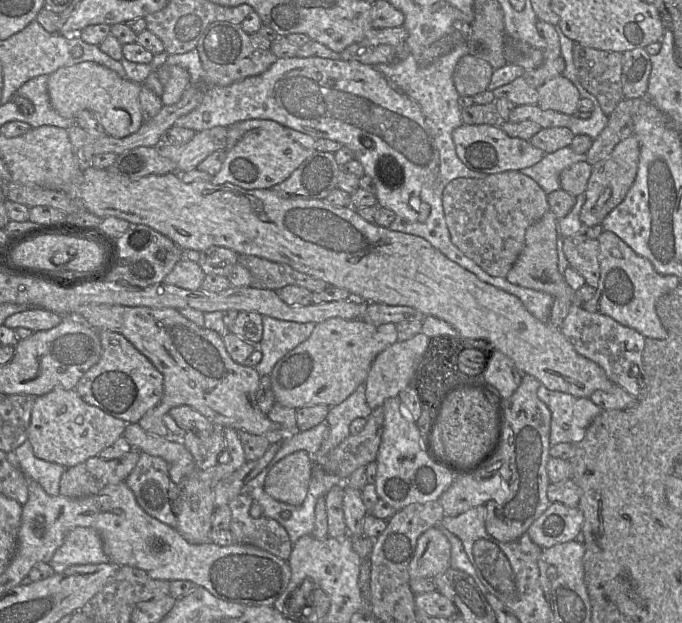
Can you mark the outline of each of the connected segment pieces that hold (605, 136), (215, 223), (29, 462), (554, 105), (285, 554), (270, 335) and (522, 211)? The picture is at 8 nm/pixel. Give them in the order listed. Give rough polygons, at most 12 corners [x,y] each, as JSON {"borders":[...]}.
{"borders":[[[623,99],[586,153],[591,165],[634,132],[643,99]],[[90,166],[65,192],[181,249],[283,263],[485,341],[552,391],[615,385],[420,236],[272,188]],[[28,439],[14,452],[27,479],[60,495],[66,467],[37,458]],[[557,76],[537,88],[542,110],[578,113],[576,86]],[[240,493],[228,504],[237,543],[287,560],[287,531],[272,518],[250,515],[253,499]],[[263,316],[254,367],[270,375],[315,325]],[[520,171],[454,179],[451,242],[505,278],[550,210]]]}

